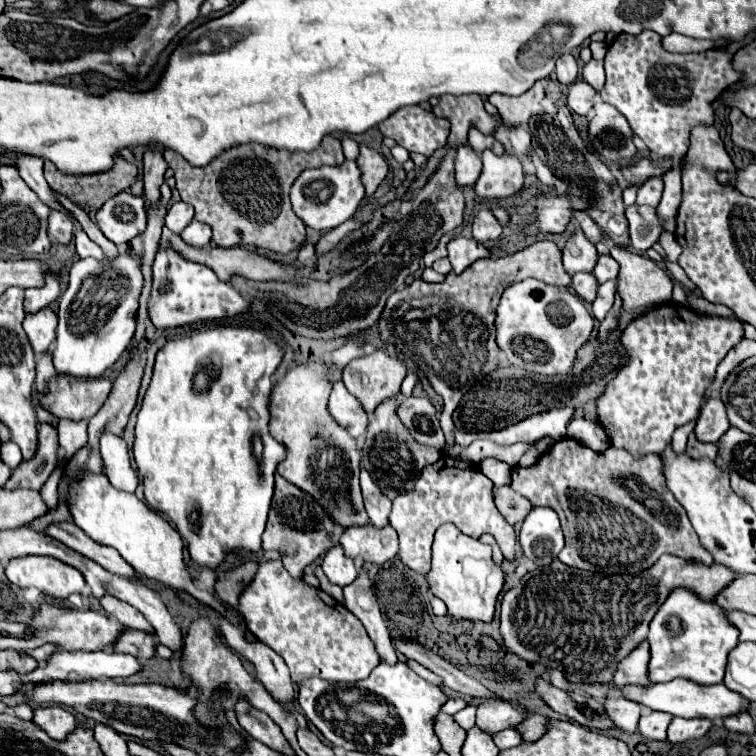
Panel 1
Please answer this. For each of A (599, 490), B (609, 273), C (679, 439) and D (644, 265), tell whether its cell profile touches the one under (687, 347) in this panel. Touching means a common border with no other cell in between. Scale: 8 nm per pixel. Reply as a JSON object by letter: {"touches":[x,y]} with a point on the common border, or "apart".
{"A":{"touches":[633,452]},"B":"apart","C":{"touches":[680,426]},"D":{"touches":[662,302]}}

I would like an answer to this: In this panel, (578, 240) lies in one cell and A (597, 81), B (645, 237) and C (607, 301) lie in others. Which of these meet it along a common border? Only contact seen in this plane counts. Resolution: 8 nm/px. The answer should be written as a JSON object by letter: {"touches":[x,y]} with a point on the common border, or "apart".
{"A":"apart","B":"apart","C":"apart"}

